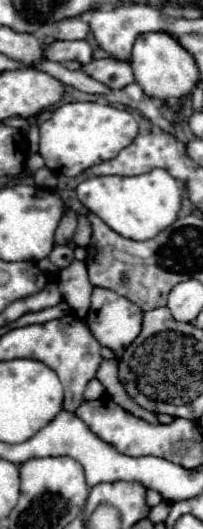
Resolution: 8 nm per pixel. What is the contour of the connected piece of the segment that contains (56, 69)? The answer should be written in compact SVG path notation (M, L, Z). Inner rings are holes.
M43 60L39 66L37 66L41 72L47 72L51 74L53 78L57 78L59 82L67 84L67 86L73 86L81 92L91 92L91 94L107 94L109 88L97 80L93 80L91 76L83 74L81 70L67 70L63 64L57 64L57 62L49 62L49 60Z

